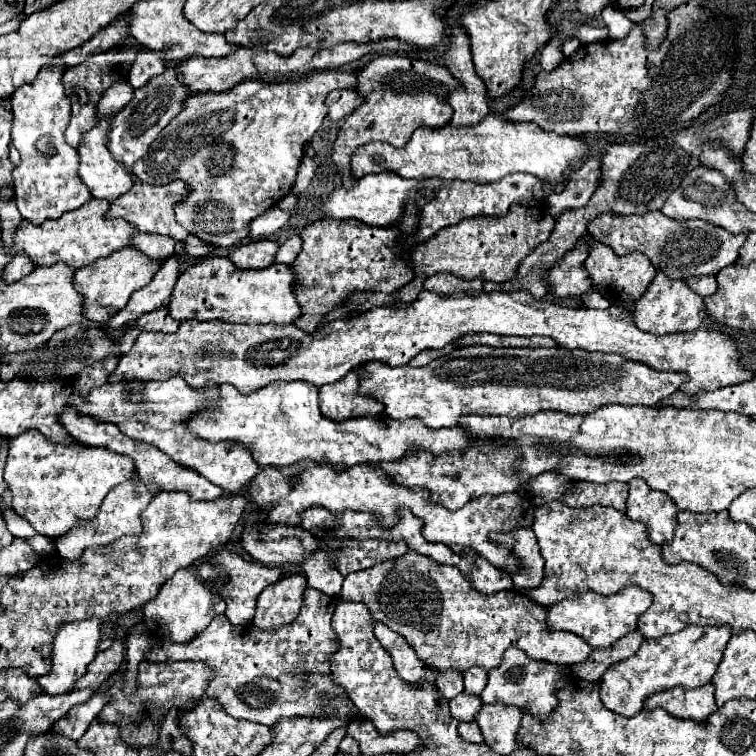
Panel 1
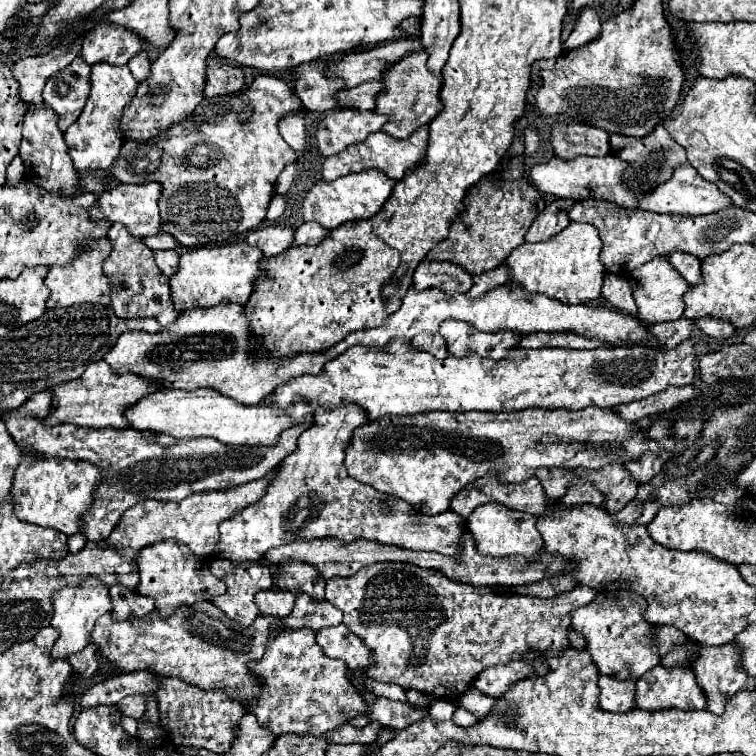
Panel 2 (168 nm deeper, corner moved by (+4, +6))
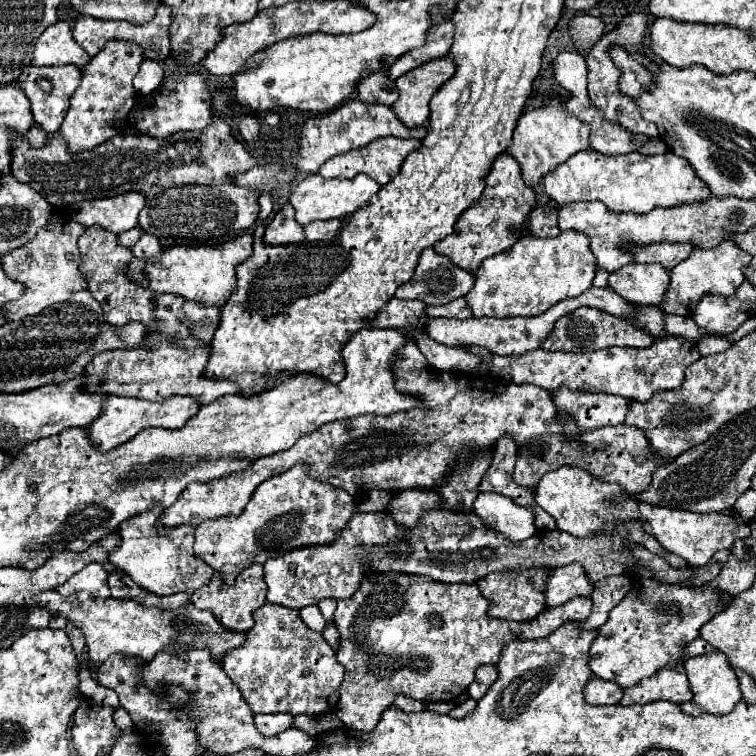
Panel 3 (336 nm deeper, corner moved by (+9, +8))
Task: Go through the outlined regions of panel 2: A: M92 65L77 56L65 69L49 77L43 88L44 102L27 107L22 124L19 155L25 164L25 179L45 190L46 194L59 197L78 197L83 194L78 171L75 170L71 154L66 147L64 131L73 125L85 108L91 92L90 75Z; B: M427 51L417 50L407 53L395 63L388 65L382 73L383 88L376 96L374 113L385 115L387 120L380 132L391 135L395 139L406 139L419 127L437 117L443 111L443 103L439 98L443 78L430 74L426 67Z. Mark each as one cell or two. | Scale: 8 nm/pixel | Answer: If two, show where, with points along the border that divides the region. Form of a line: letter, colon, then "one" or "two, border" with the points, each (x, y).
A: two, border (43, 102), (46, 102), (54, 110), (57, 116), (57, 126), (63, 132)
B: one

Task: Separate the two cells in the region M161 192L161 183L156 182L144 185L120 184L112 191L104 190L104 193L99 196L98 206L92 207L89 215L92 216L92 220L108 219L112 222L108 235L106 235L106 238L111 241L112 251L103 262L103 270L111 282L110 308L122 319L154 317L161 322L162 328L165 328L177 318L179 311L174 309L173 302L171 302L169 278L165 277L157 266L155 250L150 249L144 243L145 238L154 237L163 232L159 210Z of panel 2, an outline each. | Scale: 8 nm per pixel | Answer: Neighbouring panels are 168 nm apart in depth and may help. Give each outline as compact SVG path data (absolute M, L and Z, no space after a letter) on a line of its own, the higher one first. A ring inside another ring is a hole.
M156 182L144 185L120 184L112 191L104 190L104 193L99 196L98 206L92 207L89 215L92 216L92 220L108 219L112 223L122 223L131 235L145 240L145 238L154 237L163 232L159 210L161 192L161 183Z
M119 222L111 224L106 238L109 238L112 244L112 251L103 262L103 270L111 282L110 308L122 319L154 317L161 322L162 328L168 327L177 318L179 311L174 309L173 302L171 302L169 278L165 277L157 266L155 250L147 247L141 238L131 235L127 227Z

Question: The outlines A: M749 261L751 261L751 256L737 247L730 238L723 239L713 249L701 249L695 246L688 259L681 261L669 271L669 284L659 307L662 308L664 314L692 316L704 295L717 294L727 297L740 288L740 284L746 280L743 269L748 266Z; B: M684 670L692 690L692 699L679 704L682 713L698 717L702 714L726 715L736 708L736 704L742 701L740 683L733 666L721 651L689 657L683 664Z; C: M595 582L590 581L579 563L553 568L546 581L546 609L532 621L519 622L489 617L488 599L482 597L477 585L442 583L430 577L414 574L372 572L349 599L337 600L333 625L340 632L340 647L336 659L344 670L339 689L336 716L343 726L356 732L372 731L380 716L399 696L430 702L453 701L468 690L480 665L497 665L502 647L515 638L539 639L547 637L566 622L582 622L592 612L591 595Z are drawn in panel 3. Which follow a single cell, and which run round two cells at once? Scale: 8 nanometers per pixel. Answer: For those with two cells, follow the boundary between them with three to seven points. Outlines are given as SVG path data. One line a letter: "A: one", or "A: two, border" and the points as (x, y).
A: one
B: one
C: two, border (590, 598), (574, 596), (570, 600), (566, 600), (556, 606), (547, 606)

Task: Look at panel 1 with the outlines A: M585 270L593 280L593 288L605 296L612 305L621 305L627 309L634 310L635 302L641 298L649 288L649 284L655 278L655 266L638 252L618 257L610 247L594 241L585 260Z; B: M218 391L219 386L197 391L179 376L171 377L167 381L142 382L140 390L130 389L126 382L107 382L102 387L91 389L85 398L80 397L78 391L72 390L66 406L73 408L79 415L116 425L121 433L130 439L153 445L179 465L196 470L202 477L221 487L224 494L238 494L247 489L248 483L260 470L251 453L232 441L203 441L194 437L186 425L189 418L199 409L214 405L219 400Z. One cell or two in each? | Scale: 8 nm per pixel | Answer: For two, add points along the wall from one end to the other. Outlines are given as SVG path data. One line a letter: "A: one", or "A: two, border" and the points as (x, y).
A: one
B: one

